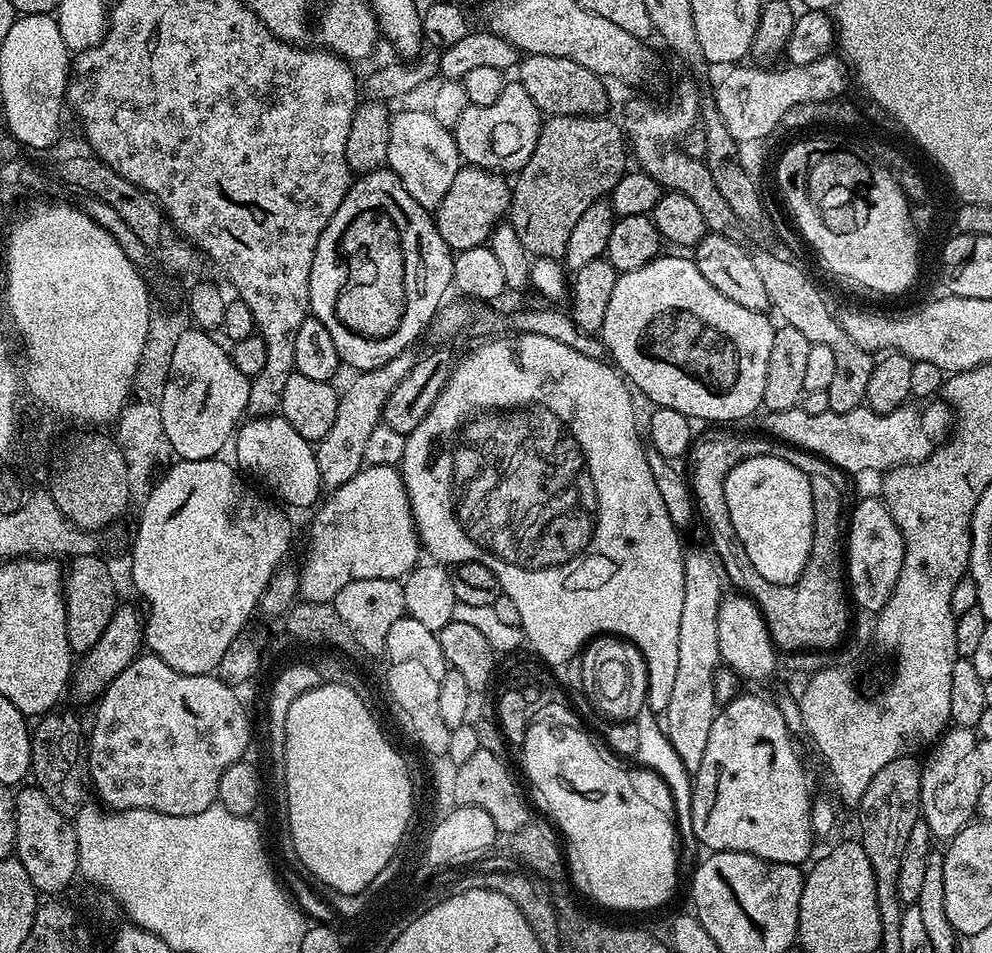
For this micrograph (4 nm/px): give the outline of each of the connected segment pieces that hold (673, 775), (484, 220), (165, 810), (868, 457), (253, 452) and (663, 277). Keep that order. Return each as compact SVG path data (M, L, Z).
M645 705L638 712L634 721L638 726L639 735L638 748L634 755L635 761L647 771L654 772L657 776L662 777L672 796L674 822L677 826L677 835L680 841L677 849L676 877L682 882L691 881L700 858L700 853L698 854L700 843L696 837L695 820L692 816L694 782L691 773L682 765L682 760L675 753L674 746L670 745L668 735L659 722L657 713Z
M462 166L458 174L454 174L454 182L450 190L446 190L446 198L434 210L434 219L438 234L451 248L453 253L487 245L493 228L508 215L508 205L512 202L512 189L509 181L499 172L490 172L487 168Z
M141 654L136 657L134 662L130 662L130 666L126 666L126 670L122 670L122 674L118 674L118 678L114 678L108 683L108 687L104 689L98 703L100 705L96 708L96 721L92 724L92 737L86 740L86 772L90 777L91 787L93 784L96 787L97 794L101 796L99 799L112 810L125 812L131 808L141 808L142 810L154 810L158 814L170 814L171 816L202 814L202 810L206 810L211 804L217 803L218 782L222 778L222 774L232 764L237 764L240 760L245 759L246 753L244 751L247 750L248 743L252 740L252 724L248 721L250 712L243 709L241 703L237 701L233 685L224 684L219 675L216 674L207 676L182 674L178 670L166 666L166 662L162 662L162 658L151 654Z
M905 402L900 408L895 408L889 412L876 412L873 408L867 406L861 406L850 410L849 412L826 412L819 415L806 414L804 409L799 406L791 408L790 410L778 410L777 412L764 412L762 418L764 418L763 431L767 435L771 436L773 440L780 440L784 444L793 444L796 448L801 448L807 452L813 452L815 456L820 456L824 460L829 460L832 464L836 465L837 468L843 470L845 473L848 472L877 472L877 474L883 474L890 468L897 468L900 464L918 464L920 461L925 460L932 452L936 451L938 445L942 444L945 438L949 435L950 429L954 424L954 416L951 408L948 407L947 403L939 402L940 404L932 404L936 402L928 402L925 408L915 408L912 402Z
M273 414L245 419L234 433L234 448L235 444L235 463L241 469L249 468L277 501L285 500L292 508L311 509L321 499L322 485L315 447L302 438L302 434L298 434L298 430L294 430L294 426L290 426L283 416Z
M661 254L656 259L646 262L646 266L638 266L638 270L630 270L629 272L622 272L617 275L614 282L614 291L610 294L610 306L606 306L606 314L604 315L604 321L599 330L599 335L602 337L602 343L606 349L607 355L610 357L611 363L615 365L617 369L630 381L631 387L638 390L648 400L653 400L653 405L656 408L669 408L670 410L678 410L678 414L691 418L693 421L699 422L699 420L744 420L751 414L755 408L759 409L764 403L764 391L766 390L766 365L770 362L770 349L774 346L774 334L776 328L763 312L755 312L754 310L746 310L746 306L738 306L738 302L730 302L730 298L726 298L726 294L721 294L719 290L714 290L714 286L710 286L710 282L706 282L706 278L702 278L702 270L698 270L695 259L686 257L684 254L676 254L680 256L667 256L667 254Z

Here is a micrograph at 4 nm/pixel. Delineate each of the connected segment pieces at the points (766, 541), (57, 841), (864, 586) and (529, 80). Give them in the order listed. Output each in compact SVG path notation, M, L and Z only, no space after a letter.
M751 456L738 462L730 474L726 474L726 510L730 510L734 534L738 534L738 542L742 542L754 570L758 570L766 582L792 584L802 570L806 570L814 534L814 506L810 502L812 486L813 481L798 470L798 466L790 466L790 462L782 462L777 456Z
M29 786L21 787L15 793L16 797L16 850L15 859L22 862L26 874L30 874L30 882L36 887L37 893L60 892L72 879L77 879L80 863L78 862L78 838L76 837L75 823L69 817L63 816L46 798L40 788Z
M883 499L864 500L856 509L851 509L850 523L846 528L846 580L850 585L850 596L860 608L865 608L871 614L879 613L886 606L890 594L900 577L900 571L904 565L904 539L890 514L890 510L884 505Z
M550 54L525 55L518 64L518 83L530 94L534 106L545 117L549 116L603 116L609 110L605 81L586 66L570 62L570 58L554 58Z

